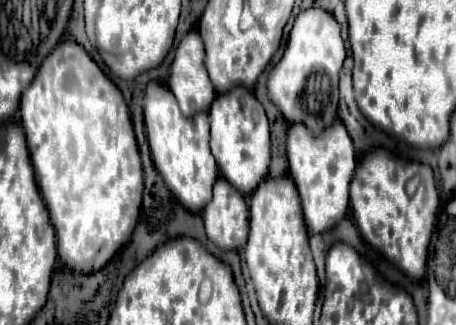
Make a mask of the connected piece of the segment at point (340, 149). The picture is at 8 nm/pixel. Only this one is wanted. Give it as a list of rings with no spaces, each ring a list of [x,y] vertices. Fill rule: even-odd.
[[[335,121],[323,135],[313,137],[307,127],[303,125],[291,125],[287,133],[287,159],[289,159],[289,177],[295,181],[295,187],[301,197],[301,207],[305,215],[305,225],[313,233],[325,233],[331,227],[335,227],[349,211],[349,183],[353,177],[353,171],[357,167],[355,149],[351,143],[351,137],[347,135],[347,129],[341,121]]]

